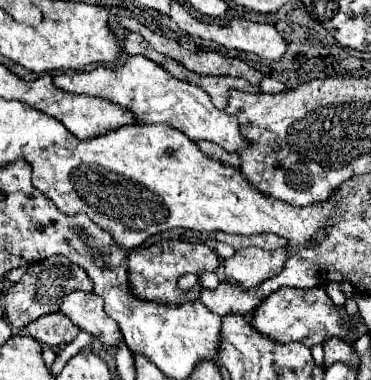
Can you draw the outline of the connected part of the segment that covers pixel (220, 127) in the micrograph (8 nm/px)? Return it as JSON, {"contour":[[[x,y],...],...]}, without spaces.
{"contour":[[[130,55],[122,67],[96,67],[92,71],[72,71],[72,73],[58,73],[54,75],[54,85],[66,93],[84,93],[92,97],[100,97],[106,101],[112,101],[120,105],[122,109],[128,109],[134,117],[136,125],[170,125],[178,131],[182,131],[190,141],[212,141],[220,145],[228,153],[242,153],[248,147],[248,141],[240,135],[238,121],[232,115],[226,115],[224,111],[218,111],[208,93],[200,87],[180,81],[168,71],[164,71],[160,65],[150,61],[144,55]]]}

